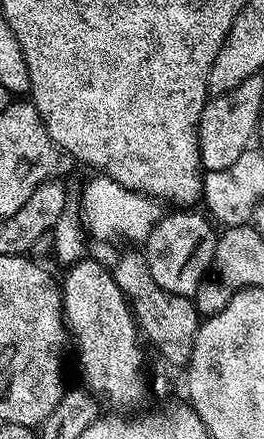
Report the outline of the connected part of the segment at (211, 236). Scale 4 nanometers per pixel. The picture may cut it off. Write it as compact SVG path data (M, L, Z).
M177 208L172 212L174 214L162 213L155 228L151 228L151 232L145 237L145 263L159 288L192 299L208 274L209 265L213 263L219 234L214 223L204 213L193 214L197 212L189 208Z

